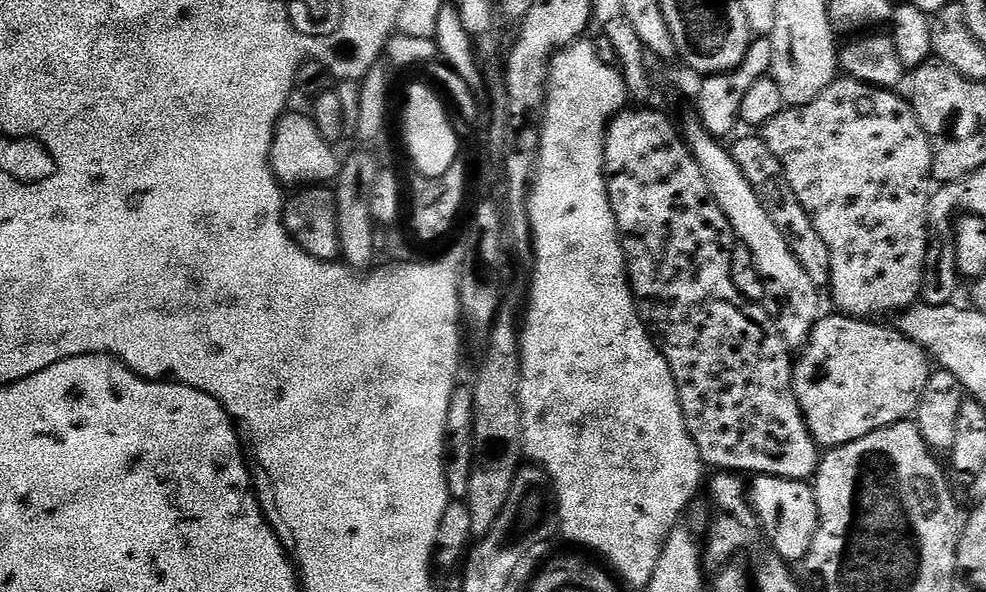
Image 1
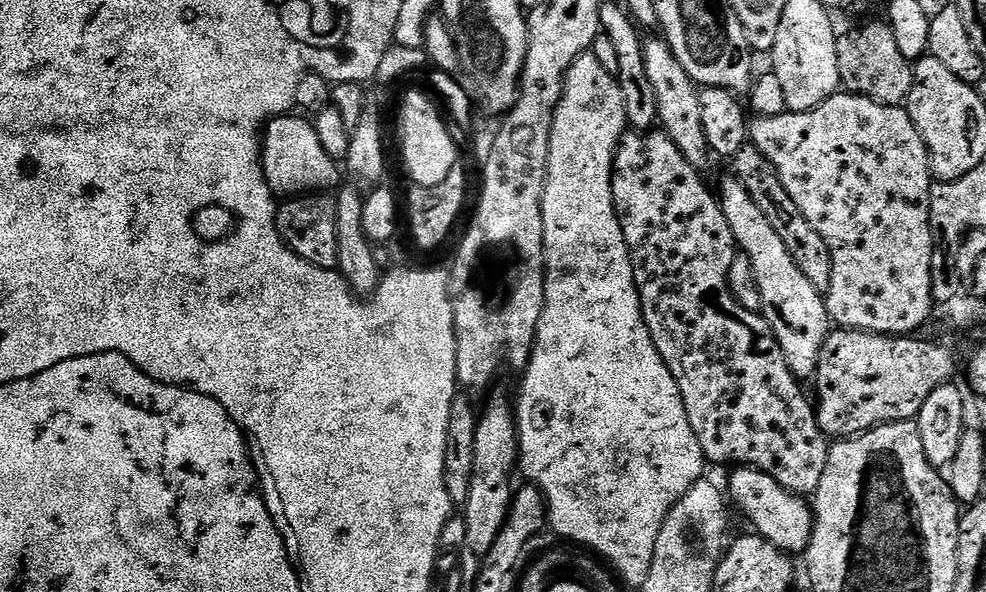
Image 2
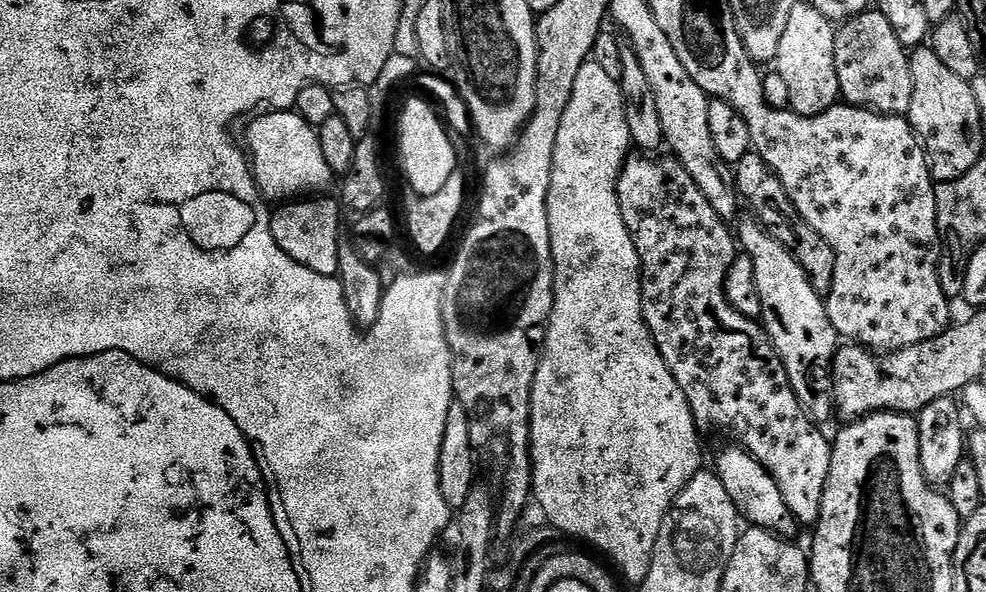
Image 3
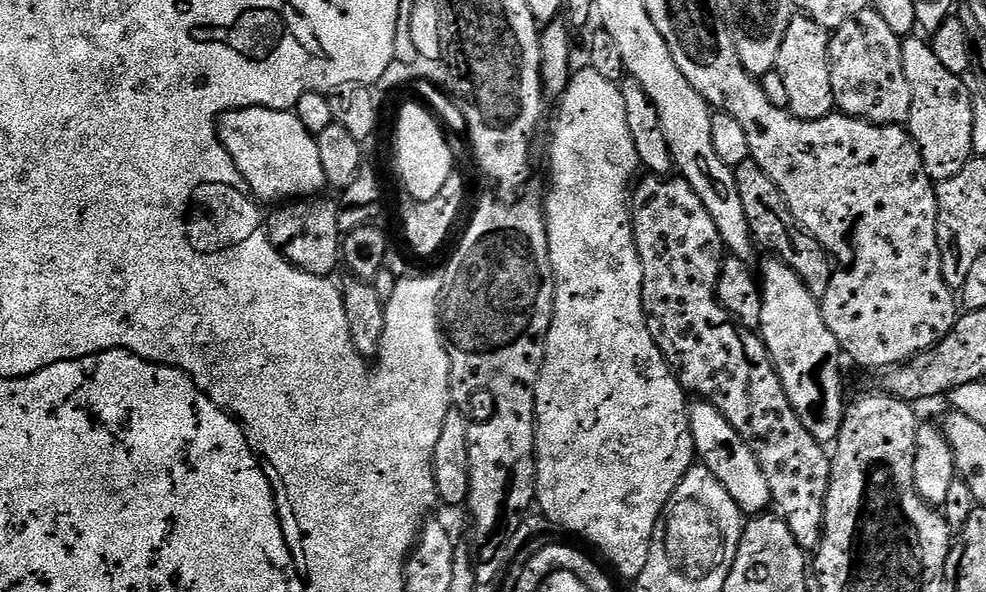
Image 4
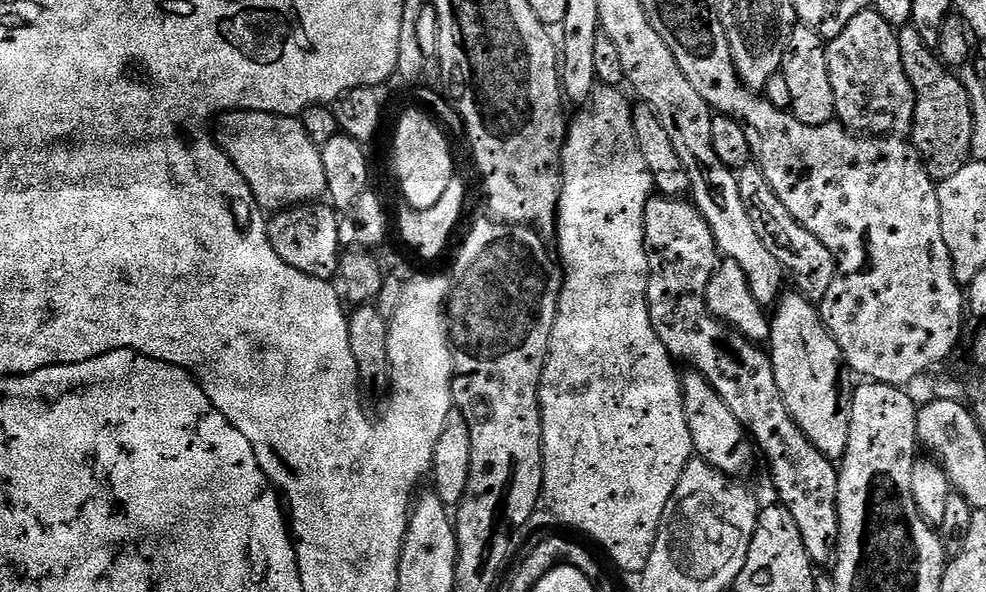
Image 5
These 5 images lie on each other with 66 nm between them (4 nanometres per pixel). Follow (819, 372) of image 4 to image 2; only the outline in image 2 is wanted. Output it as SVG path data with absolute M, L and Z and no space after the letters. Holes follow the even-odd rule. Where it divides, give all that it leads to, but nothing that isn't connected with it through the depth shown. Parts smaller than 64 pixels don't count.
M728 174L728 177L721 182L718 187L718 199L722 206L722 214L726 214L726 222L730 222L730 230L736 239L737 249L743 255L750 258L754 266L754 278L758 278L758 290L762 294L763 316L768 320L768 325L774 330L782 350L786 354L786 362L790 370L801 382L811 381L816 374L816 367L820 361L820 351L826 342L830 331L830 321L828 319L828 305L825 297L814 286L810 286L810 278L798 270L790 250L786 250L786 242L778 238L778 230L770 226L770 218L762 212L758 202L752 197L752 191L740 181L740 177L735 174Z

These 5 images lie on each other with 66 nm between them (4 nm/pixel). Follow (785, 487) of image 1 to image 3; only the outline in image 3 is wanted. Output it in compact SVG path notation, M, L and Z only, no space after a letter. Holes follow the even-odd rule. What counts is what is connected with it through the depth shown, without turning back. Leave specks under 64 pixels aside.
M728 446L716 456L714 471L720 477L722 486L726 486L726 494L730 494L730 502L749 525L758 528L769 528L785 538L795 537L798 531L796 519L790 514L786 502L782 498L782 490L778 490L778 482L748 452L739 446Z

